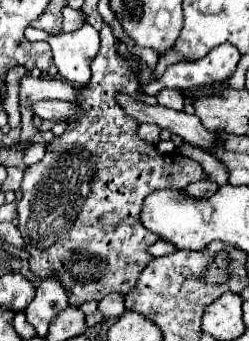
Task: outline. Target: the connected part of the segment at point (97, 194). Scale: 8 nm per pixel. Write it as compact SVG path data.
M103 23L99 35L101 49L91 61L91 81L81 89L81 99L77 101L81 113L73 115L67 121L67 129L61 137L53 137L53 141L47 143L45 157L25 169L25 177L21 181L23 197L17 203L17 227L25 239L25 249L31 253L31 271L37 279L55 273L59 281L63 281L71 305L83 305L91 299L101 301L101 297L111 291L127 295L135 287L139 273L151 261L151 255L147 253L149 245L159 239L153 233L147 233L143 225L139 225L139 209L143 205L143 197L147 193L153 193L155 189L185 189L191 183L207 179L201 165L193 159L181 157L177 151L159 153L155 145L143 141L137 135L141 123L129 117L123 107L119 107L117 93L135 97L139 103L145 105L157 103L157 99L141 95L137 91L139 81L131 75L127 63L119 57L113 31L107 23Z

